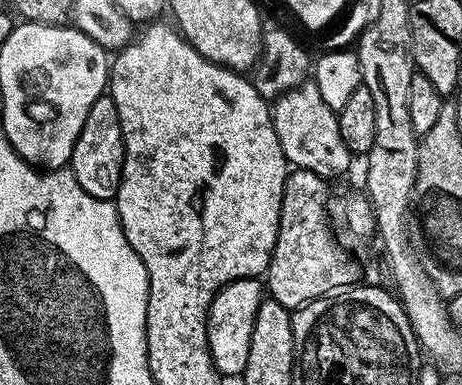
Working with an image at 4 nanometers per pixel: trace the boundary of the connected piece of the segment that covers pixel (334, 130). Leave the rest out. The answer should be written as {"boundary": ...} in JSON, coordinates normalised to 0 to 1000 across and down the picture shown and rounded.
{"boundary":[[[658,210],[628,231],[587,278],[587,312],[600,345],[600,366],[632,436],[669,439],[701,460],[734,455],[764,423],[764,395],[747,377],[734,332],[734,301],[686,242],[680,213]]]}

